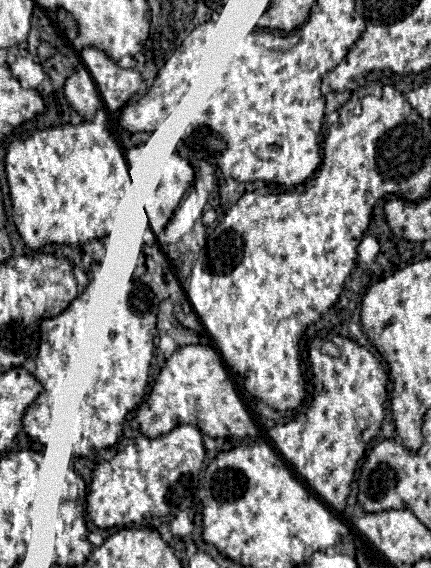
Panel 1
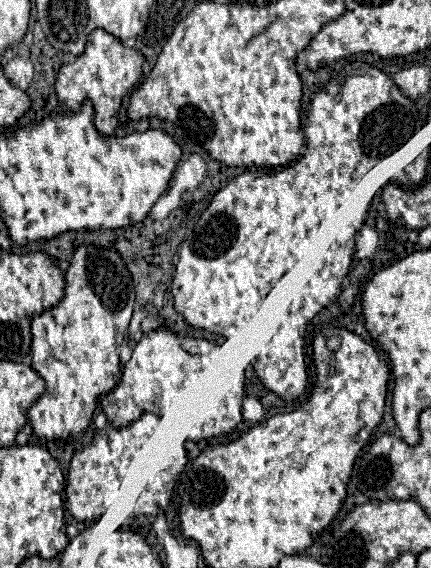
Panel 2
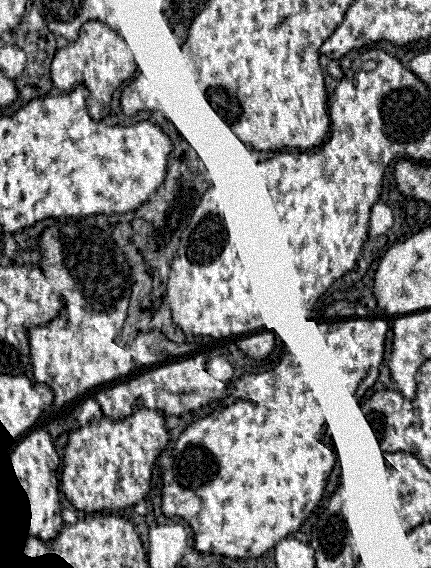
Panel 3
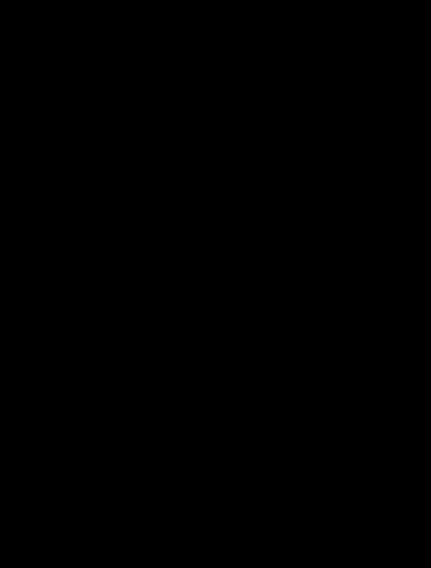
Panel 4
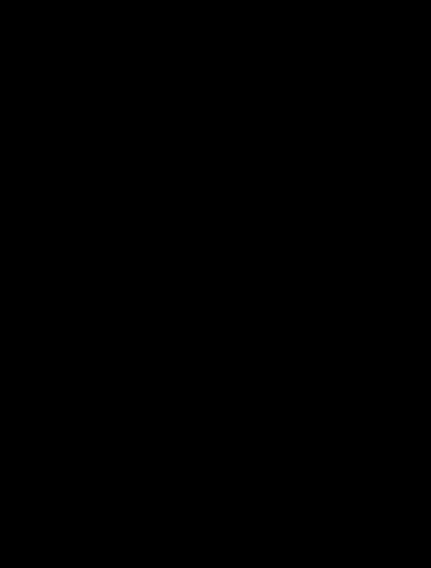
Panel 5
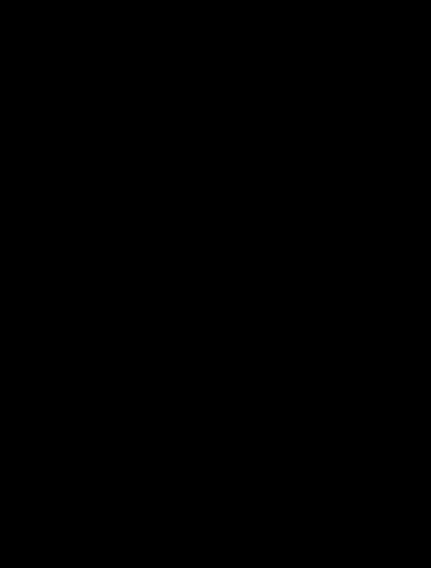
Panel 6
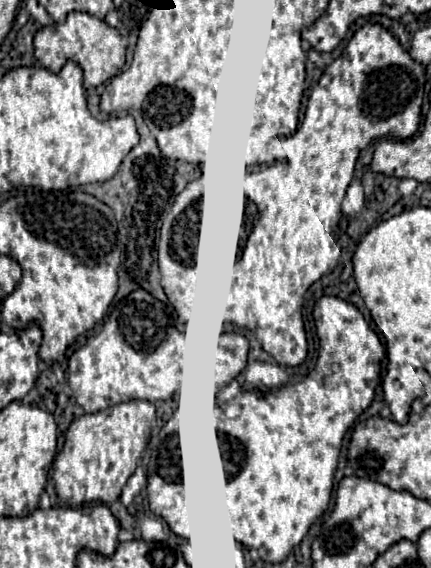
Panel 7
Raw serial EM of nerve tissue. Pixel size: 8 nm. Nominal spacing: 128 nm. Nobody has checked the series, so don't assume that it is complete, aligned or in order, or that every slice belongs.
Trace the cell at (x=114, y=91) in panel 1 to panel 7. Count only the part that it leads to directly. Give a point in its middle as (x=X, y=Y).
(x=99, y=50)

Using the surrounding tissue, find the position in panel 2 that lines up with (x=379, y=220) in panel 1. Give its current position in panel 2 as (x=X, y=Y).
(x=379, y=213)

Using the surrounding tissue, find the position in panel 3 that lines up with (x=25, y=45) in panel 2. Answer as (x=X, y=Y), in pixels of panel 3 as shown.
(x=25, y=37)

